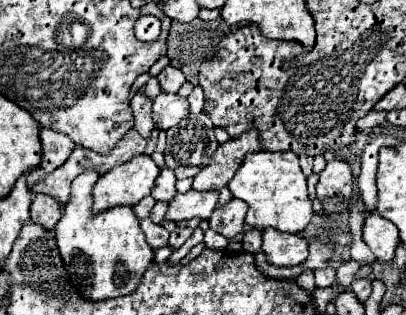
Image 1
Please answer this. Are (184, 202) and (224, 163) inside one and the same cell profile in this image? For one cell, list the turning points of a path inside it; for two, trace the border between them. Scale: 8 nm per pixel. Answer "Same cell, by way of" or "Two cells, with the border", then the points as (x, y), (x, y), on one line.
Two cells, with the border (192, 188), (196, 189), (197, 191), (217, 190), (220, 193), (220, 197), (216, 208)

